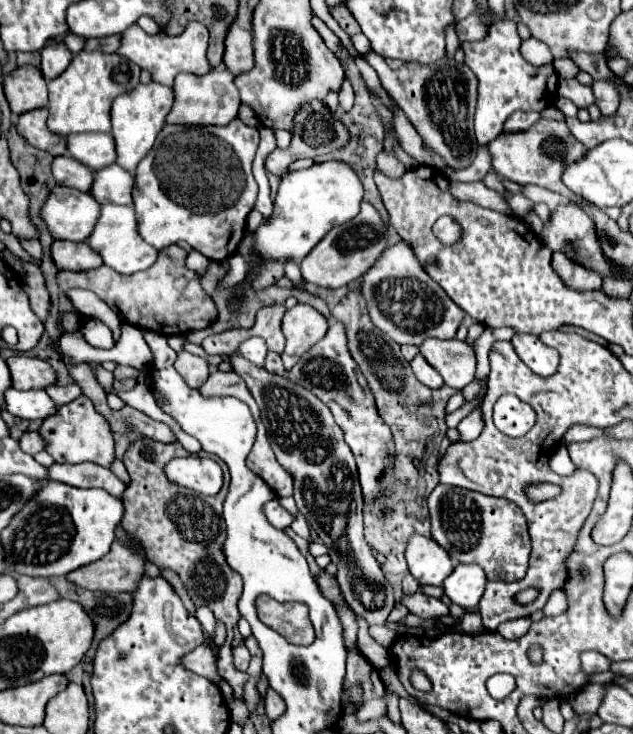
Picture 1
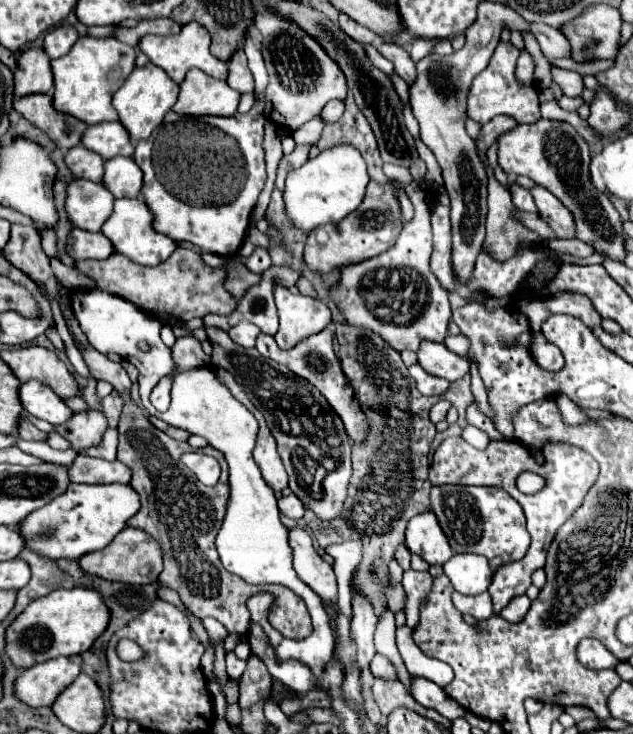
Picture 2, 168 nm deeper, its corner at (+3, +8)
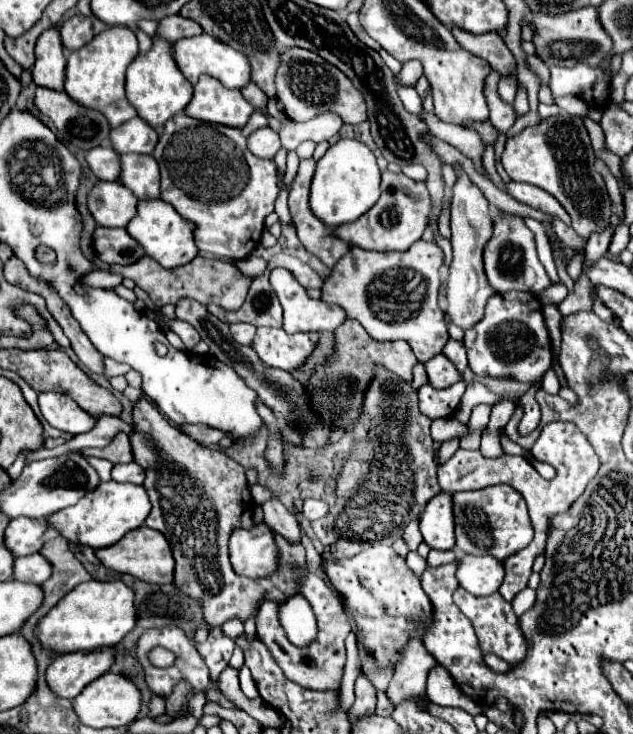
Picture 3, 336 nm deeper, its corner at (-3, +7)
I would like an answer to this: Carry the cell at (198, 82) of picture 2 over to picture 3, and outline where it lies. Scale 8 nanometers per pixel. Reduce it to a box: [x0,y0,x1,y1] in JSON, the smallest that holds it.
[184,77,254,127]

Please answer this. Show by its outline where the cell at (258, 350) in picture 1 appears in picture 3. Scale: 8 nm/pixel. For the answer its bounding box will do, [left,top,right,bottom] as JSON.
[230,323,256,345]

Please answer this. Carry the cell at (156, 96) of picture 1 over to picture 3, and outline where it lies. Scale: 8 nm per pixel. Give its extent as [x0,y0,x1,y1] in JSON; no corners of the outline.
[126,19,192,129]

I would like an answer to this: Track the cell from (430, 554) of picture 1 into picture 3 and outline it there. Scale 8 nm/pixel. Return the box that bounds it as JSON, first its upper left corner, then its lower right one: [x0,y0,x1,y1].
[420,491,454,549]

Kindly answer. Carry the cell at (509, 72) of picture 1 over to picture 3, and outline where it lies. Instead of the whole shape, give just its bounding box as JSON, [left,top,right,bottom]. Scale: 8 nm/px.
[486,71,516,133]

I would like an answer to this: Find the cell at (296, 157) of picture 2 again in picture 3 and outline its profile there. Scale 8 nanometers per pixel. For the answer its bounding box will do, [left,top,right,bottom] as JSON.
[288,159,350,269]

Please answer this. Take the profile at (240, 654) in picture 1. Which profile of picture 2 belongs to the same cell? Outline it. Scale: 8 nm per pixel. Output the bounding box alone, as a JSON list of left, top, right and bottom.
[226,652,246,678]

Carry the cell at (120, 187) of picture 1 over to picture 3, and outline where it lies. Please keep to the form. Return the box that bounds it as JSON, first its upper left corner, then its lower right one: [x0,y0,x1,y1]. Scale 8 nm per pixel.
[120,153,160,197]

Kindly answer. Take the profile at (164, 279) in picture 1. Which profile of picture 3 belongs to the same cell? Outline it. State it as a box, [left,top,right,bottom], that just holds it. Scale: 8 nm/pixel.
[110,257,252,311]

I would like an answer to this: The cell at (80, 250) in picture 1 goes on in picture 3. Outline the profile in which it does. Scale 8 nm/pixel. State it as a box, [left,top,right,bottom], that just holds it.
[94,227,146,265]

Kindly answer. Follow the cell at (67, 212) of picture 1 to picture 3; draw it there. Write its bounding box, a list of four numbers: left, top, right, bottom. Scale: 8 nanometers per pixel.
[88,181,136,227]

